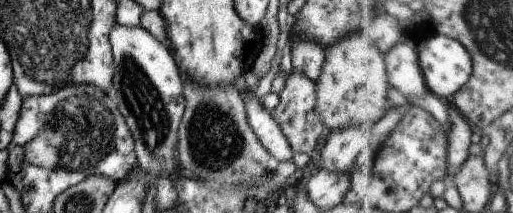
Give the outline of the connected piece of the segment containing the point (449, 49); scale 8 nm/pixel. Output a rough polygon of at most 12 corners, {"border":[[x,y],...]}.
{"border":[[438,32],[420,46],[427,85],[444,102],[471,81],[474,55]]}

